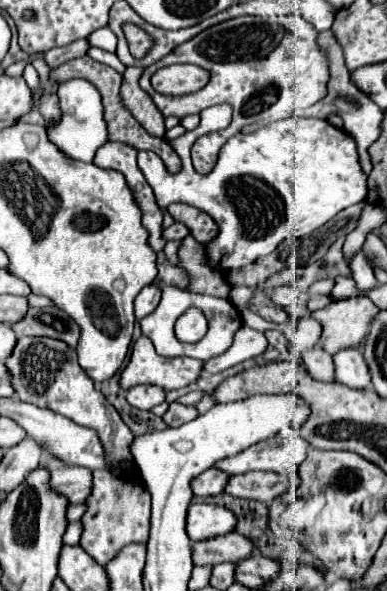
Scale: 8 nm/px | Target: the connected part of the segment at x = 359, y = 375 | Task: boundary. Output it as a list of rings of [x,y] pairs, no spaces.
[[[357,347],[341,349],[333,355],[335,363],[335,379],[351,389],[367,389],[371,387],[371,375],[367,363]]]

